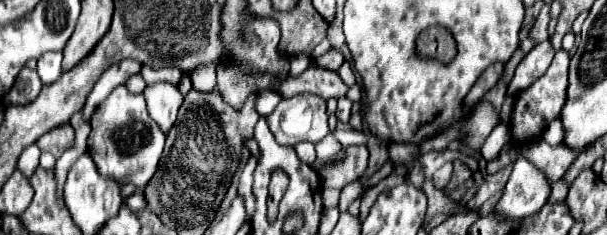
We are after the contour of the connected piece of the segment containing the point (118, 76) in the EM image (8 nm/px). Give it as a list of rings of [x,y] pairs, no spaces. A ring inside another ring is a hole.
[[[121,60],[121,62],[117,62],[117,64],[111,64],[109,70],[103,72],[103,76],[95,82],[93,90],[89,92],[87,102],[85,102],[85,106],[83,106],[83,114],[85,114],[85,116],[91,116],[93,110],[99,106],[99,102],[101,102],[103,98],[107,98],[107,94],[111,94],[111,90],[113,90],[115,86],[125,84],[127,78],[129,78],[131,74],[137,74],[139,70],[141,70],[141,64],[135,62],[135,60]]]

